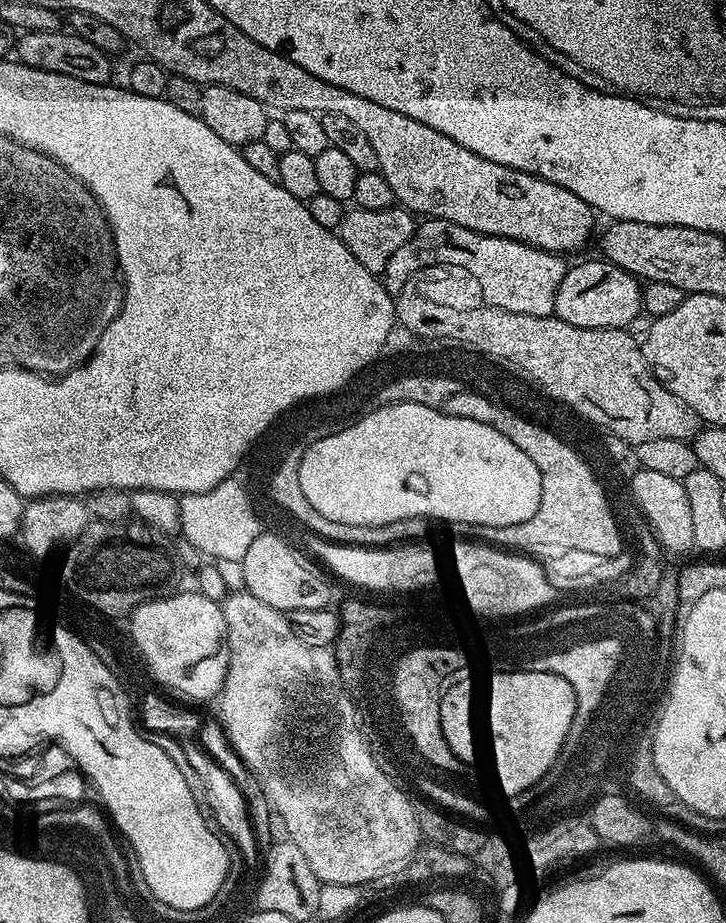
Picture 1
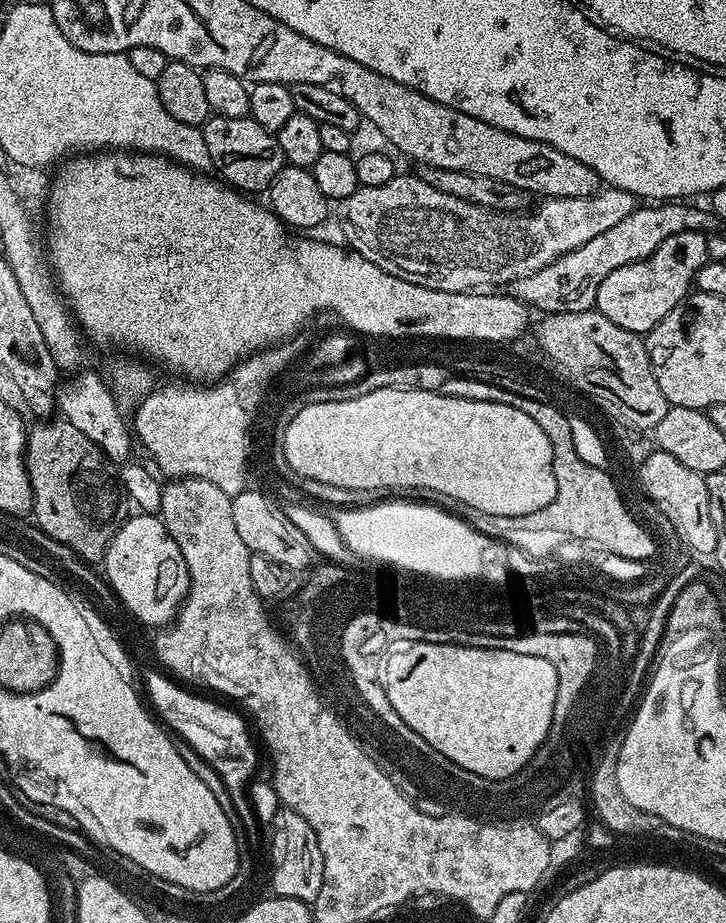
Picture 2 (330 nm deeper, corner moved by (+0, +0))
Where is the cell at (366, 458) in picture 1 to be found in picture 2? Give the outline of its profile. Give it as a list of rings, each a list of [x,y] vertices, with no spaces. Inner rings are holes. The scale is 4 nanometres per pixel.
[[[383,388],[370,394],[362,394],[362,398],[350,398],[350,402],[318,402],[307,404],[304,409],[294,415],[293,421],[286,427],[284,436],[284,460],[300,478],[317,479],[318,482],[330,483],[331,486],[349,487],[350,490],[373,489],[374,487],[393,490],[393,488],[412,488],[411,490],[434,490],[438,494],[446,494],[458,502],[466,502],[466,506],[474,506],[474,510],[494,514],[495,516],[521,516],[534,510],[542,510],[542,506],[550,506],[556,493],[556,479],[552,469],[552,443],[538,427],[534,418],[522,414],[522,410],[514,410],[514,406],[506,406],[498,402],[474,402],[457,396],[441,396],[439,392],[414,390],[413,388]]]

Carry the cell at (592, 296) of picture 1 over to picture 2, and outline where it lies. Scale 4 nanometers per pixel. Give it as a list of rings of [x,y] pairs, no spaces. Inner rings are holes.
[[[682,230],[682,234],[670,234],[654,254],[644,260],[634,262],[630,266],[618,266],[611,274],[602,278],[602,286],[598,286],[595,311],[600,312],[614,326],[622,326],[622,330],[630,330],[637,334],[652,331],[674,306],[684,301],[684,297],[693,291],[698,270],[708,263],[706,242],[708,236],[704,232]]]

